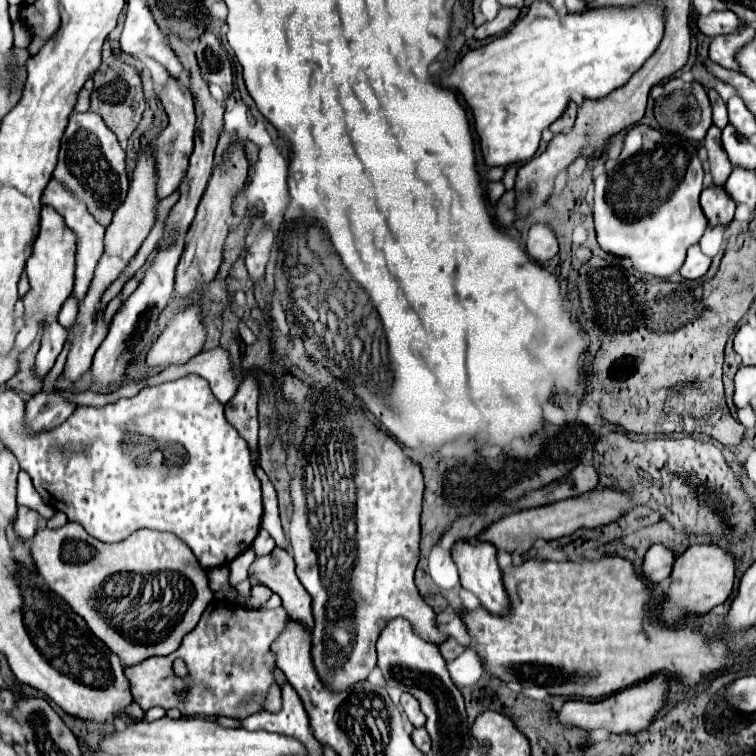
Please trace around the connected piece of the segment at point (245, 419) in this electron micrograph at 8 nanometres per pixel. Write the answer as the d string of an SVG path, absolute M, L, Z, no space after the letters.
M246 376L236 396L224 406L226 418L240 432L240 436L256 450L258 446L258 384L252 376Z

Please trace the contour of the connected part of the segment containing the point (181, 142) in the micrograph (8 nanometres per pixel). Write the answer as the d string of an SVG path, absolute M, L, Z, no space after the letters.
M170 78L170 82L164 88L160 100L166 108L168 118L170 118L170 124L166 126L166 130L152 142L152 144L156 144L156 152L160 152L160 156L156 156L156 168L160 168L160 188L158 188L158 192L160 192L160 200L162 200L162 198L170 196L174 190L178 190L178 184L184 178L184 172L188 168L188 158L190 158L192 148L194 148L194 134L196 134L194 122L196 122L196 116L194 116L192 94L178 80Z

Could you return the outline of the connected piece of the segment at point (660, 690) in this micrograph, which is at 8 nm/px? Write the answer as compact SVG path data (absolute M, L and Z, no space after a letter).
M658 676L648 680L648 684L638 684L636 688L628 688L624 692L616 692L616 696L606 698L602 702L582 702L582 700L568 700L564 702L558 710L556 710L556 718L560 724L566 726L576 726L582 730L596 730L596 728L604 728L608 732L638 732L648 728L648 724L652 722L654 714L658 714L664 706L664 698L668 692L668 682L666 676Z

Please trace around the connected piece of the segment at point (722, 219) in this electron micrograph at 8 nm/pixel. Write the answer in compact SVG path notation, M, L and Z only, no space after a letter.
M712 184L710 188L704 188L700 194L700 206L702 206L710 226L728 224L734 218L736 204L722 186Z

